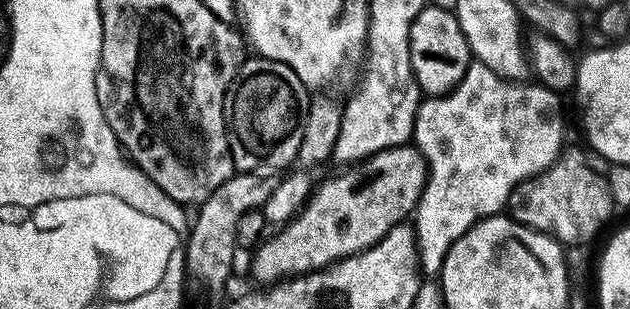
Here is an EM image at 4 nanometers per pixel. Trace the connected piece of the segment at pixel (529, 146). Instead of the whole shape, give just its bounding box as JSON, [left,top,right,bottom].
[413,61,564,276]

